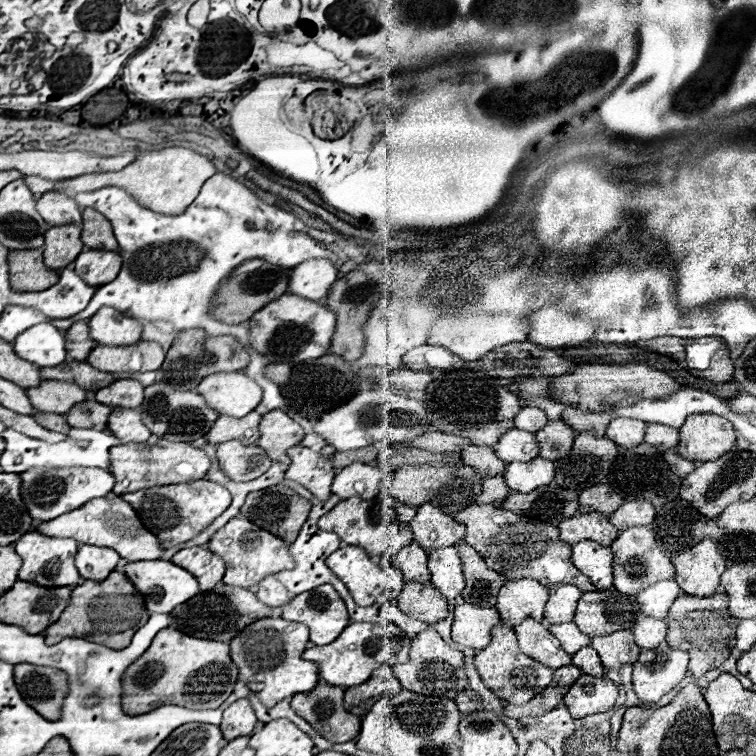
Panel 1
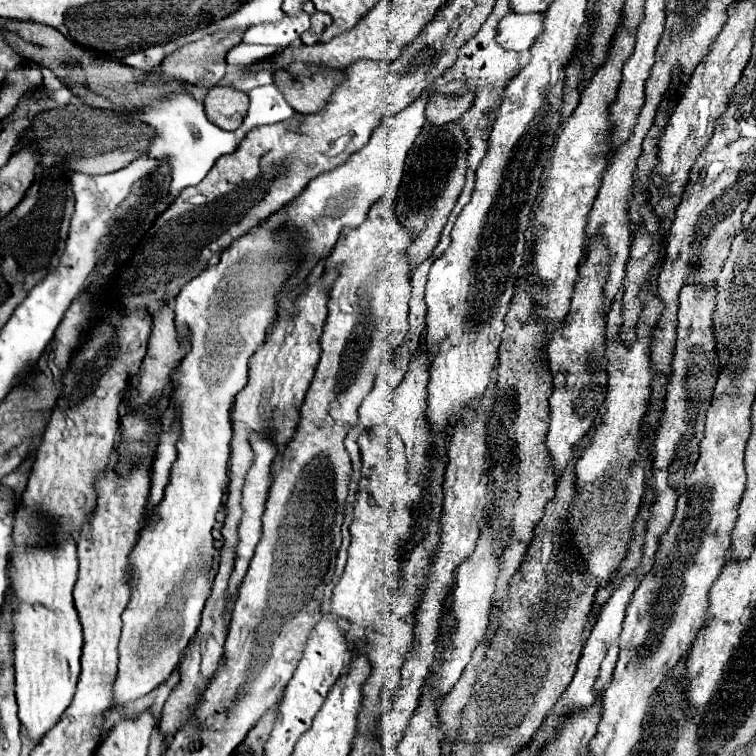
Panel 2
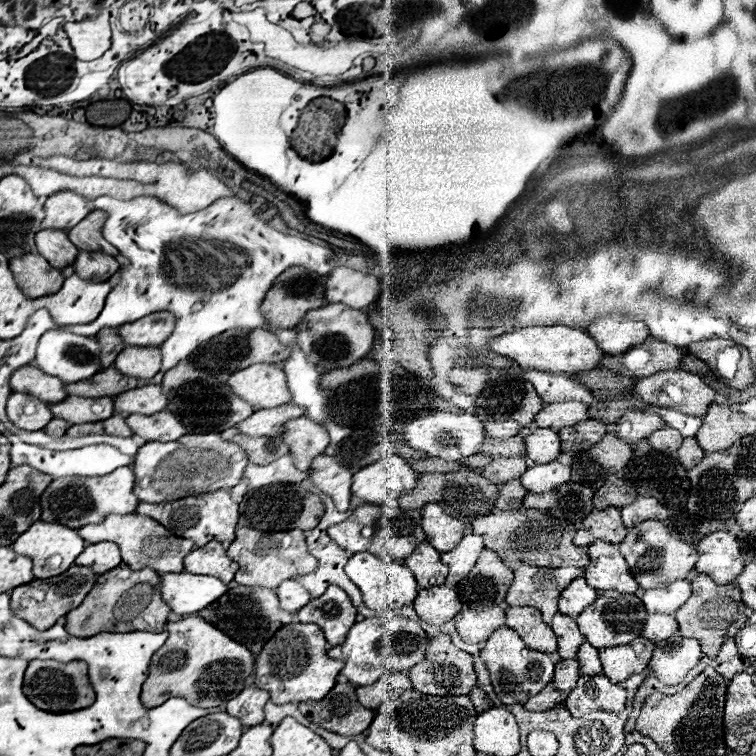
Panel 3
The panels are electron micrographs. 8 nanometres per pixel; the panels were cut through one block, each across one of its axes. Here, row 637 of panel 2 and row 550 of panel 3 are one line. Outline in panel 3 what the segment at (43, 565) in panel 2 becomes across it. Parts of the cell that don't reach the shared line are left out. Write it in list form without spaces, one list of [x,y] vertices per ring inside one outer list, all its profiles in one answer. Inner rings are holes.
[[[38,520],[12,544],[12,548],[16,550],[16,554],[32,558],[36,578],[52,578],[56,574],[62,574],[64,570],[68,570],[68,566],[74,564],[74,558],[78,558],[78,554],[84,550],[84,540],[72,528]]]

